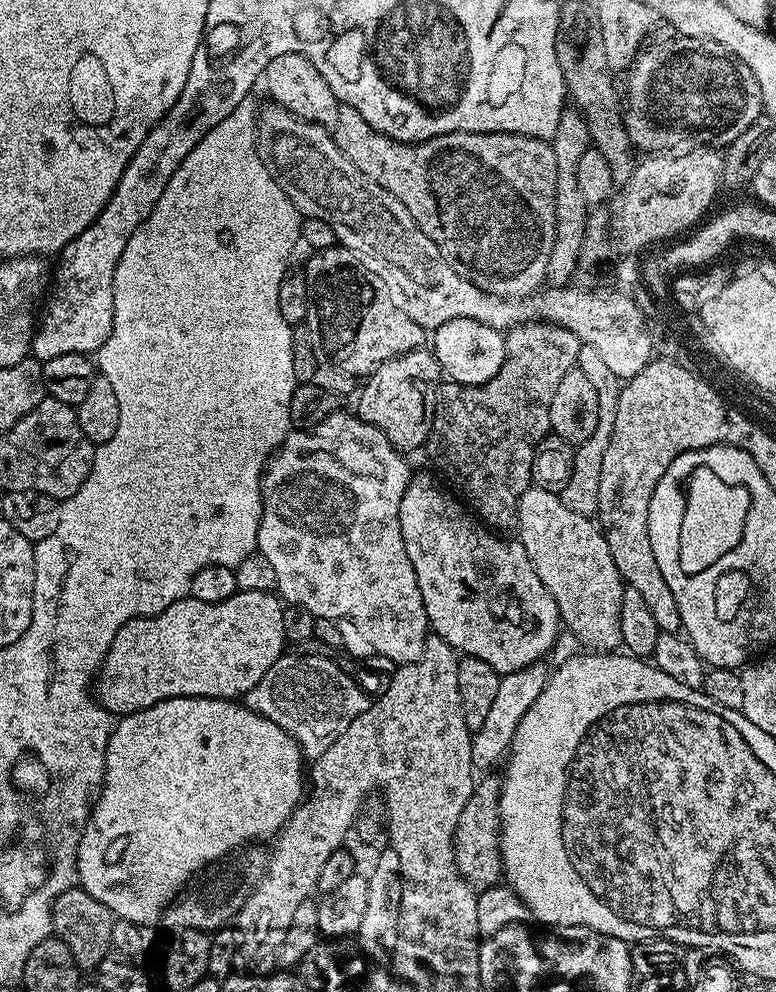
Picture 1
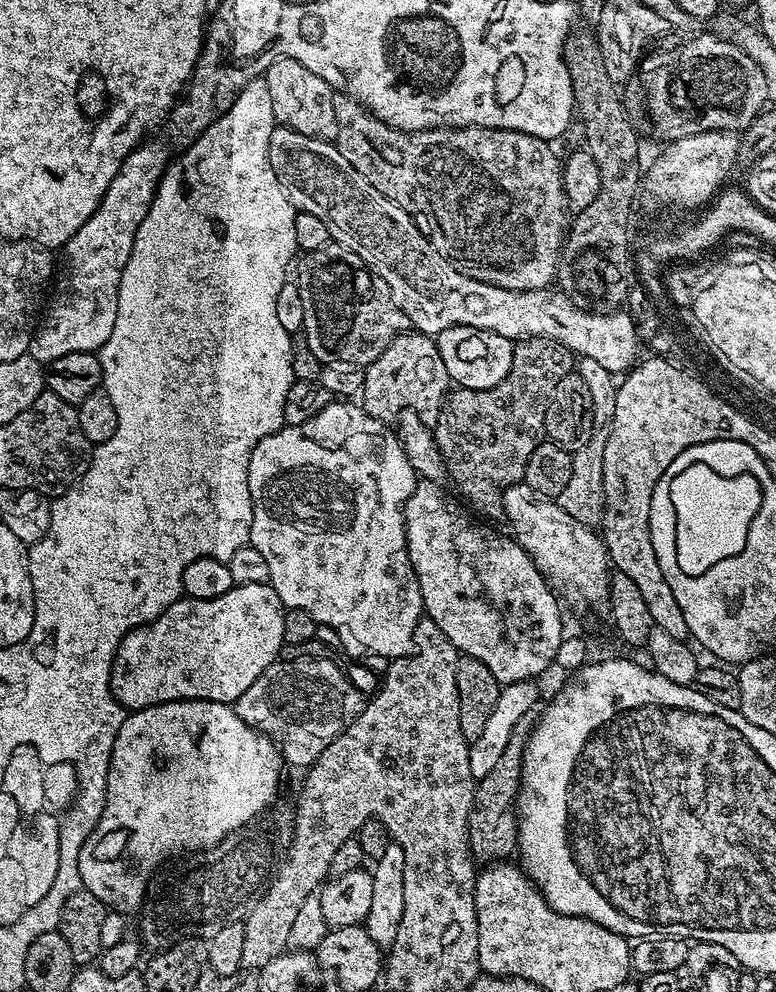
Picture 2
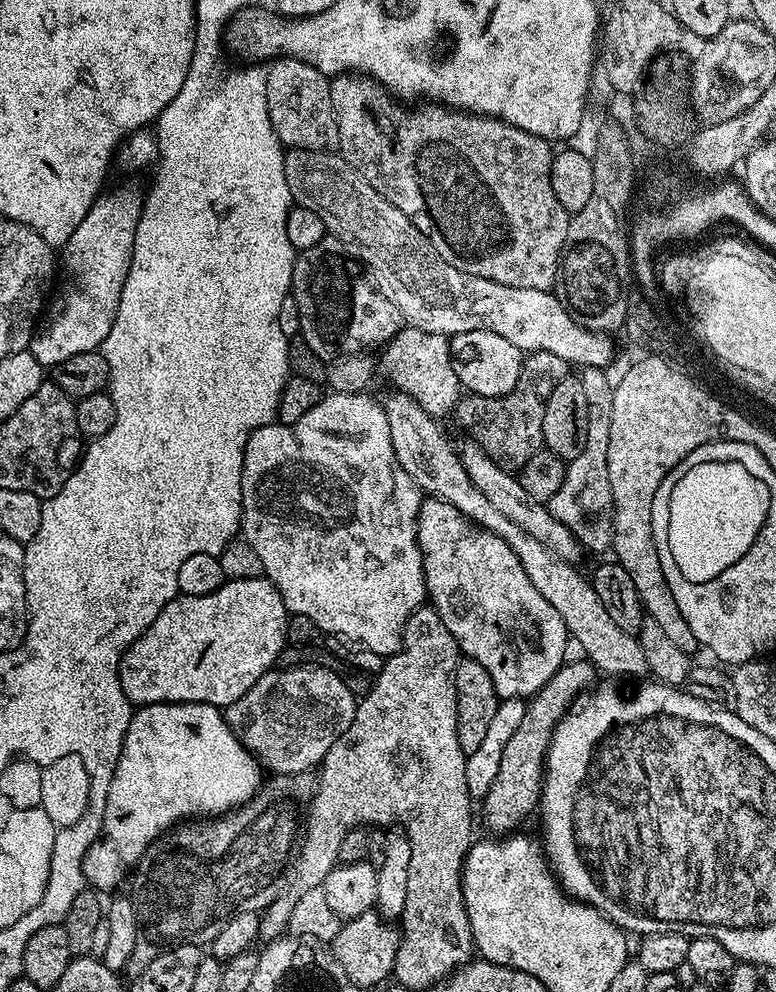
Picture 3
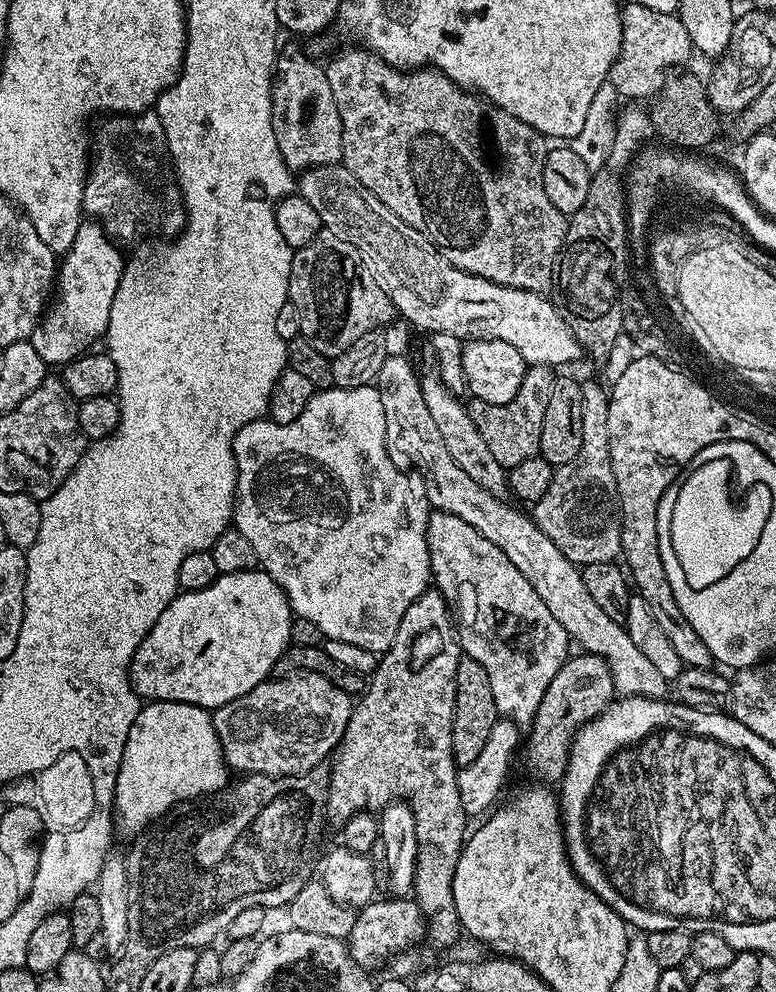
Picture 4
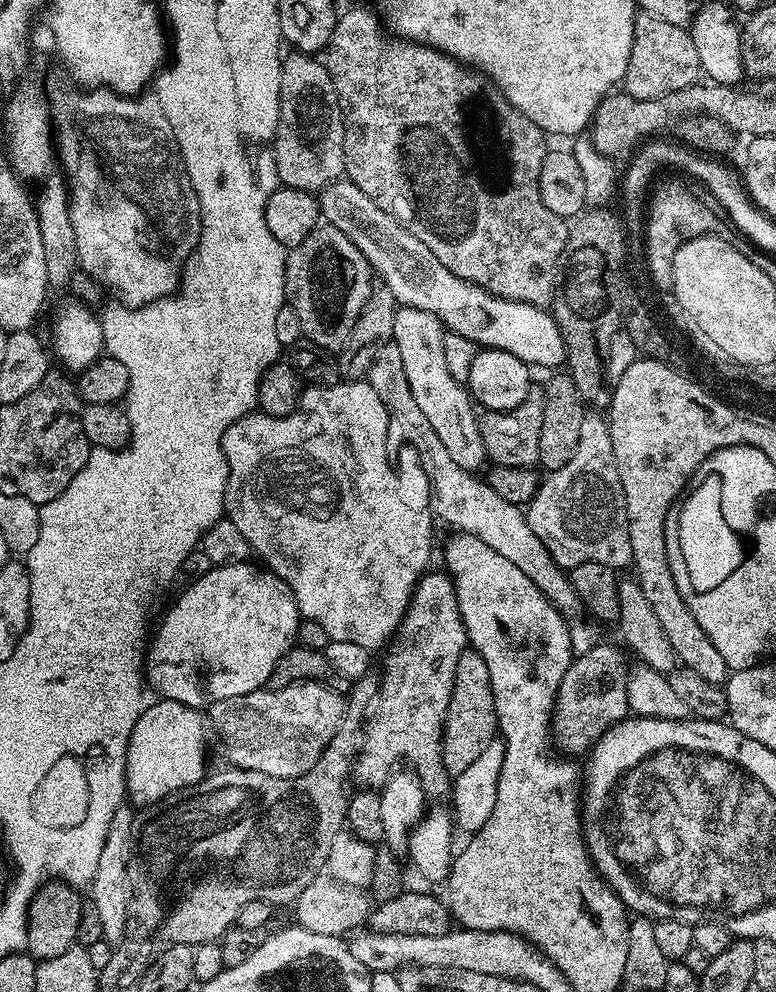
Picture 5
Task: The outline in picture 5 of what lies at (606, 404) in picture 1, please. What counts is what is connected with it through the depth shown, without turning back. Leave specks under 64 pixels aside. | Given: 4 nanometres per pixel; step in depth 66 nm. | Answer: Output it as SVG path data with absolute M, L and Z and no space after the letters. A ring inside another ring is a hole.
M585 411L584 417L582 418L582 426L578 429L578 450L574 450L574 458L570 458L570 462L566 462L566 466L562 466L553 472L548 472L541 479L540 489L537 490L534 498L526 506L526 515L530 526L534 530L534 534L538 534L538 538L542 540L546 546L546 550L552 555L554 562L559 568L571 570L582 566L582 562L598 562L613 570L621 570L620 568L631 569L633 567L632 547L630 546L630 526L628 525L628 515L626 514L626 494L622 490L622 478L618 478L618 462L614 458L614 442L610 442L608 421L599 411Z

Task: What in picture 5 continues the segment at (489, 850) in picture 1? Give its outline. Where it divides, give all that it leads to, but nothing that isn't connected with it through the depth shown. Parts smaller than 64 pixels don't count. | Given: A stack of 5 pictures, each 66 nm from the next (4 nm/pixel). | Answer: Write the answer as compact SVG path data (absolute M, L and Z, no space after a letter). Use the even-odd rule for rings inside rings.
M598 642L588 653L577 655L562 678L562 686L558 686L556 706L552 710L552 727L550 732L554 737L555 743L559 747L561 744L568 751L565 753L587 753L606 729L612 728L619 720L625 719L629 715L628 674L630 664L624 661L625 653L619 647L617 648L612 644Z

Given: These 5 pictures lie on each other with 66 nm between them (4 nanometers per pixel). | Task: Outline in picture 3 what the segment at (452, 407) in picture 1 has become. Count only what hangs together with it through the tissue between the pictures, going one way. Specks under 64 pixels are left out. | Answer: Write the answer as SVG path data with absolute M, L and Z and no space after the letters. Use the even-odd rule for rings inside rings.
M530 352L523 357L518 382L505 396L461 395L454 409L454 417L467 435L482 446L499 468L518 470L544 447L542 418L546 418L546 402L554 394L554 386L569 375L570 365L556 354Z

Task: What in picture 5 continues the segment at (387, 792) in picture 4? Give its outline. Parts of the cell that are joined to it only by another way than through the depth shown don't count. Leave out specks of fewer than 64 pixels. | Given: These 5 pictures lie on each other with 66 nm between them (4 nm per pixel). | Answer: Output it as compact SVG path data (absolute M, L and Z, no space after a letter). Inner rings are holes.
M439 571L425 572L412 593L412 603L400 622L391 645L392 653L384 664L384 677L379 677L374 707L362 729L364 742L354 765L354 780L368 790L387 784L399 765L396 763L405 760L408 763L405 765L419 778L425 797L447 797L450 792L440 739L444 737L444 715L454 686L454 666L458 666L458 654L468 644L468 631L460 617L452 577L447 571Z

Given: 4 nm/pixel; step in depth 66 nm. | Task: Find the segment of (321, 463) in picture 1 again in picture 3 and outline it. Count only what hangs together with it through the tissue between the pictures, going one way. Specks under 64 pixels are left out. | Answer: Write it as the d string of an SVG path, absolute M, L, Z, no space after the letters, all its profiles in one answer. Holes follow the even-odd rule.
M364 392L338 393L321 395L318 403L298 422L281 424L273 422L254 430L248 435L244 447L242 462L242 510L240 526L242 538L254 546L259 560L264 567L264 576L280 592L282 602L291 614L306 614L316 623L321 633L338 636L349 645L361 644L363 651L373 652L382 657L393 656L404 646L404 627L410 618L426 600L424 591L424 567L422 554L416 537L416 519L422 493L416 483L402 470L398 458L394 454L394 442L390 442L390 422L386 422L383 403Z

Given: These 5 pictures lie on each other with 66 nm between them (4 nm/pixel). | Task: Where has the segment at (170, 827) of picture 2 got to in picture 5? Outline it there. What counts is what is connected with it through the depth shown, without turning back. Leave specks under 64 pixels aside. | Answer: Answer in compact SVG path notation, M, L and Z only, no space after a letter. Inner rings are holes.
M163 698L157 699L157 704L149 703L140 713L138 722L134 722L134 730L130 734L130 742L126 750L126 774L124 786L126 796L133 805L147 806L157 803L165 796L172 795L182 788L190 788L204 779L204 748L206 752L206 724L201 713L182 702L174 702Z

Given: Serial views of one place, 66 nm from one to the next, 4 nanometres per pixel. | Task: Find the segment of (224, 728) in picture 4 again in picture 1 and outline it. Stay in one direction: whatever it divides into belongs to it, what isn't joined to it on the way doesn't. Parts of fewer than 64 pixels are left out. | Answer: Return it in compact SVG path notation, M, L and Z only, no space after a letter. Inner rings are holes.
M285 654L262 674L257 684L244 693L243 703L252 712L265 716L270 722L282 726L286 734L294 738L301 753L309 761L319 760L326 750L368 709L370 697L368 693L356 685L348 677L347 671L339 668L324 654L314 656L298 656Z

